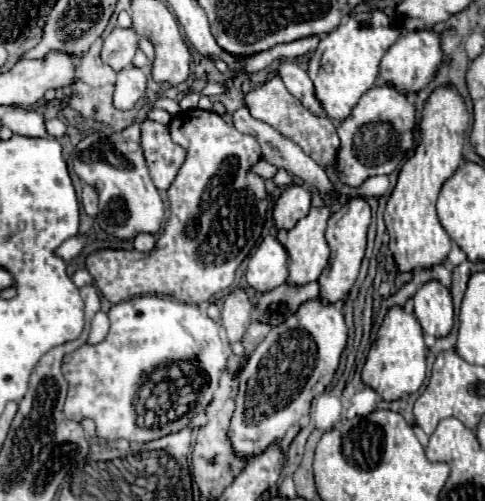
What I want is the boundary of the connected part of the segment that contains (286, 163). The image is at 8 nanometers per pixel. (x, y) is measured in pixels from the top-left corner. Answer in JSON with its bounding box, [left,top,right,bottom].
[232,107,338,195]

